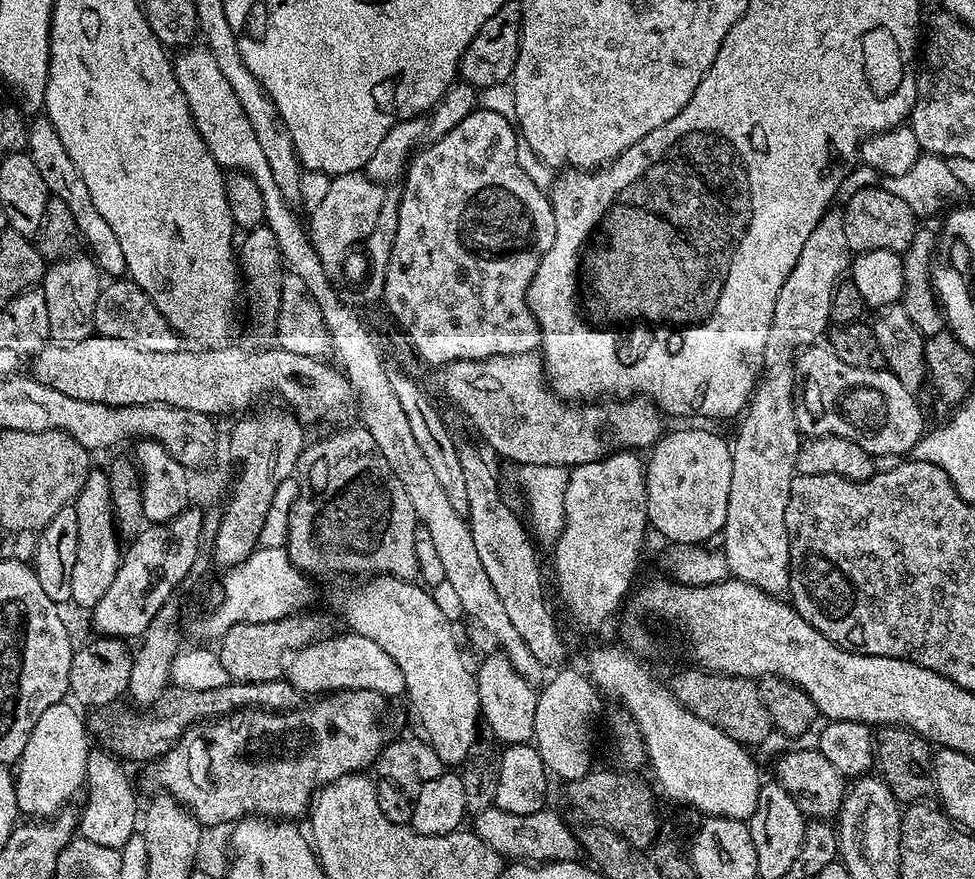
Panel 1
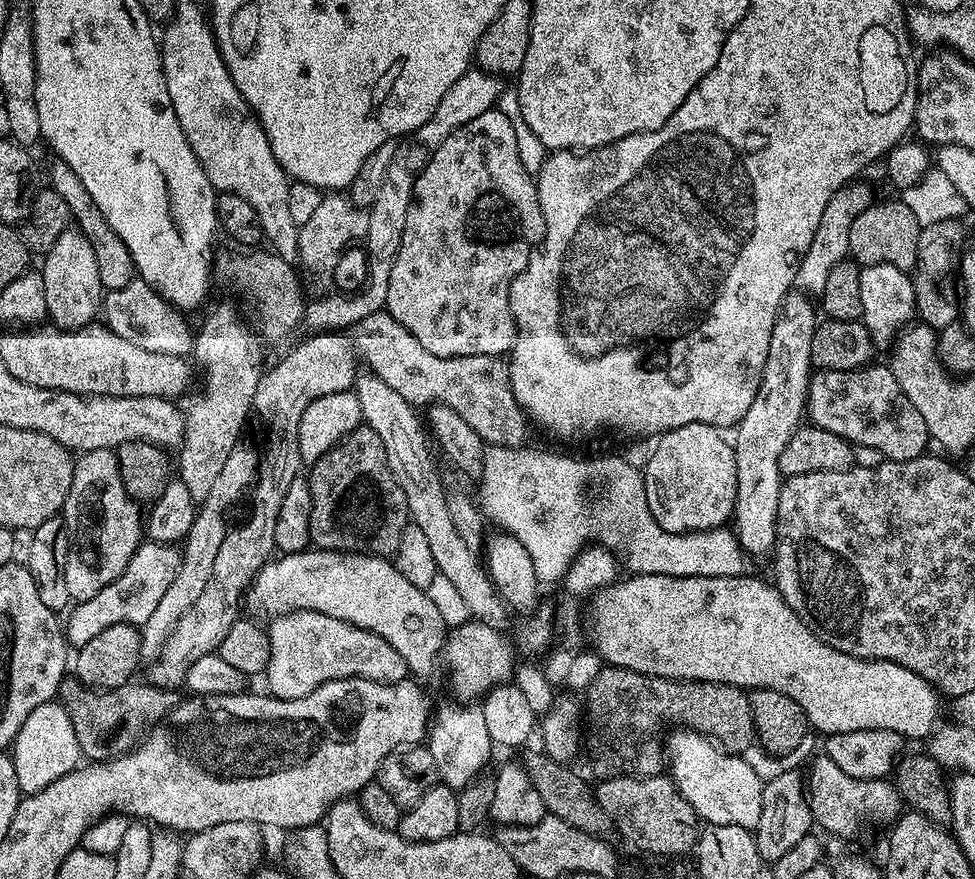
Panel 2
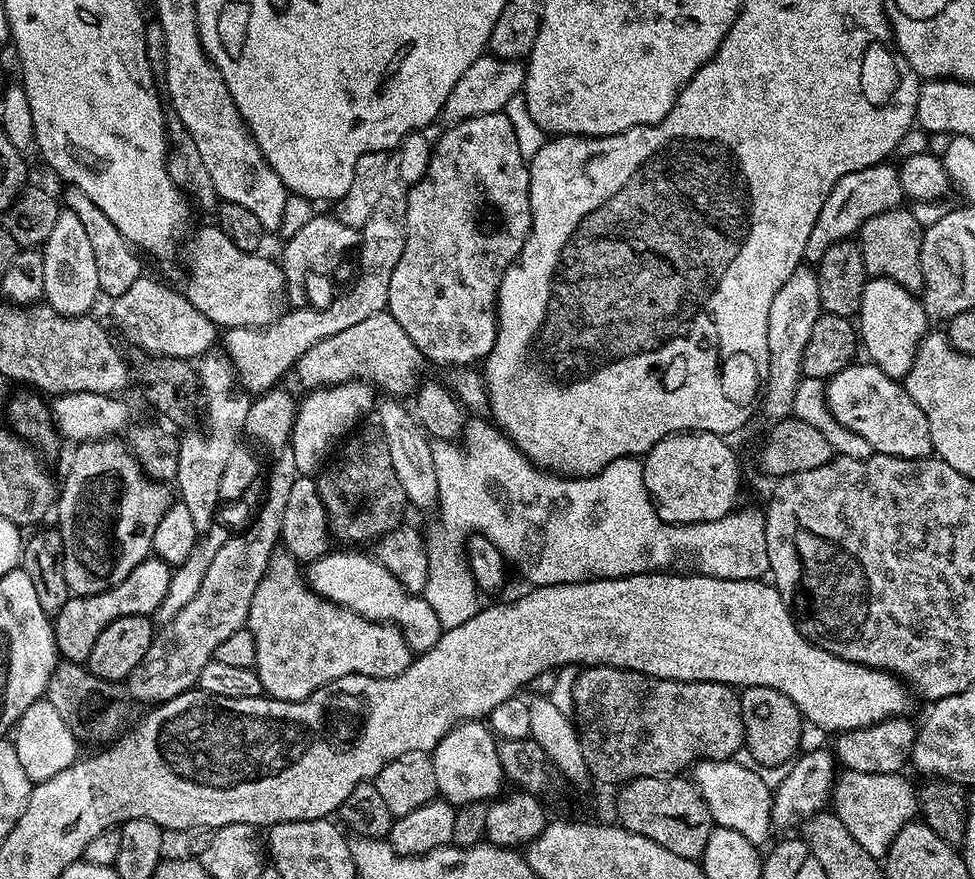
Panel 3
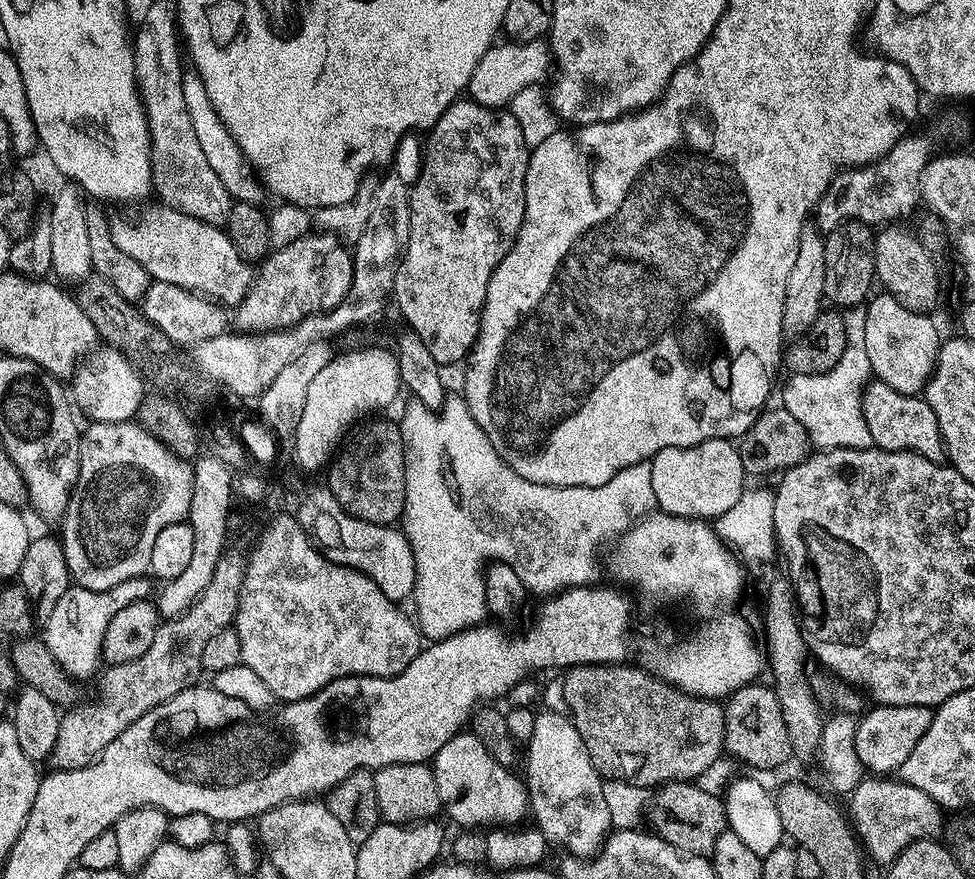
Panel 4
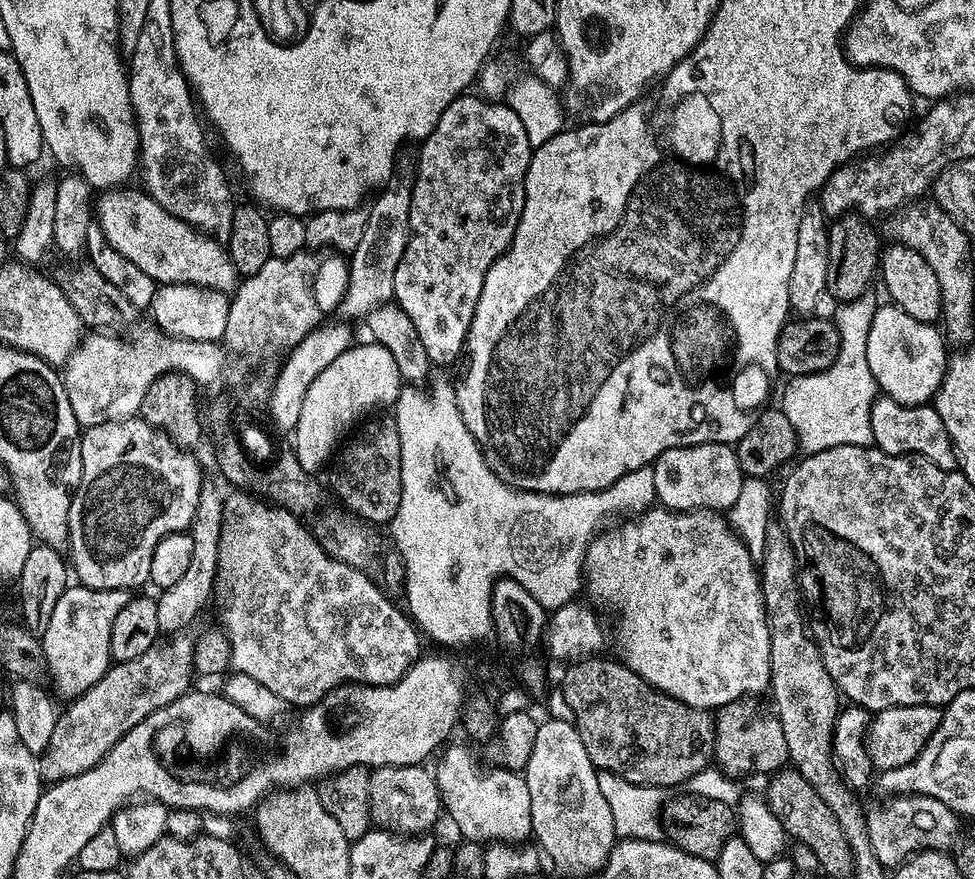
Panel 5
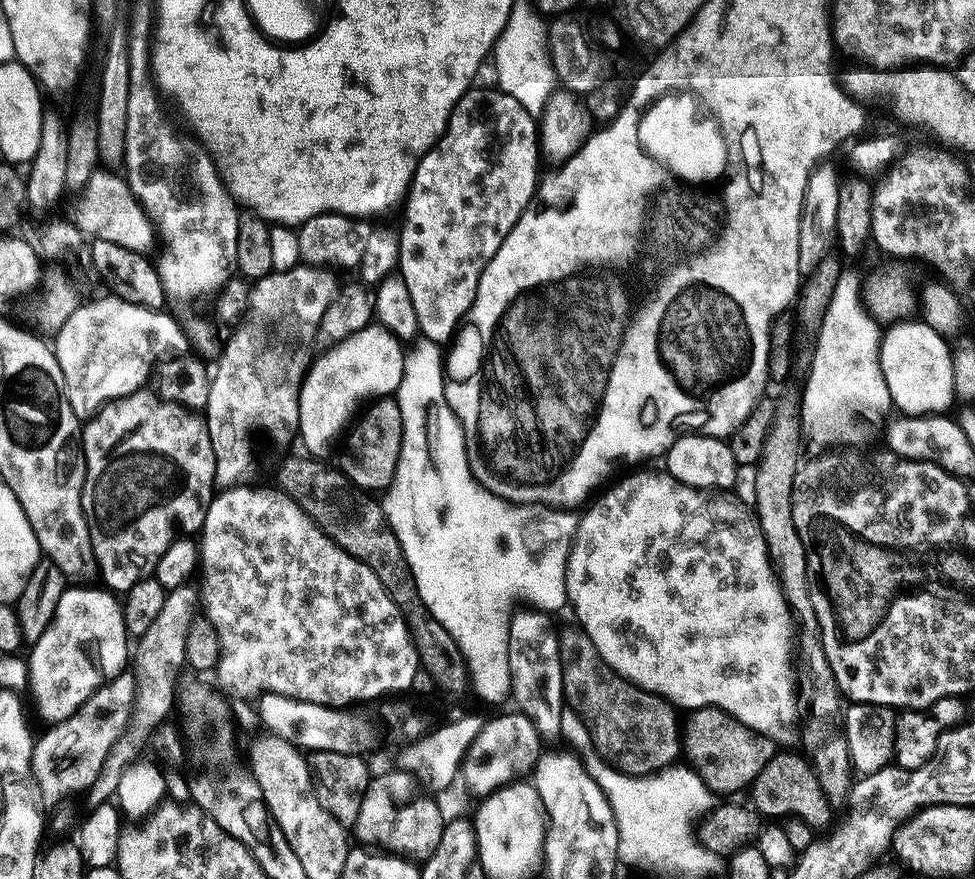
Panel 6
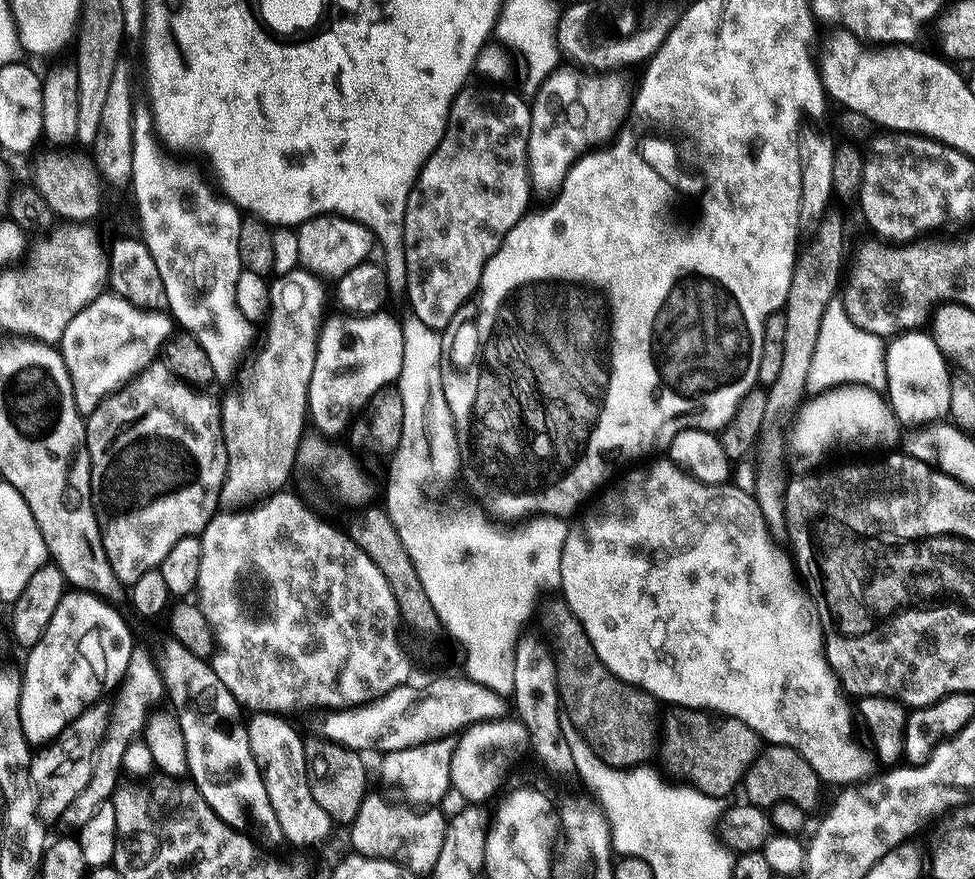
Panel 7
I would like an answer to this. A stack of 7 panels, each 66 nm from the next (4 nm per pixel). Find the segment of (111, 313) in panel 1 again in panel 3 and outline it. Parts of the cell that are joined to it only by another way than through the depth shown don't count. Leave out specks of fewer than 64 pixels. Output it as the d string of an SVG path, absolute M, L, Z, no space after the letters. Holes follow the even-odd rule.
M141 274L138 282L134 282L134 286L130 286L130 290L126 290L126 294L115 297L111 304L112 316L116 319L117 326L140 346L139 349L145 350L147 353L195 361L213 347L212 342L215 338L217 341L218 328L206 315L196 310L181 291L176 292L162 282L151 280L148 274Z

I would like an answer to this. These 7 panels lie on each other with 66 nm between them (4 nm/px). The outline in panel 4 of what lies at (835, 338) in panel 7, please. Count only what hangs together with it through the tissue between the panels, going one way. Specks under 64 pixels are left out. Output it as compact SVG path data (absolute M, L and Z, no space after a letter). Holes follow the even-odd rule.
M862 318L845 319L847 346L833 370L820 375L791 375L782 392L781 405L805 426L813 445L820 450L836 448L870 449L875 447L861 412L863 388L871 377L872 367L866 353L865 322Z

